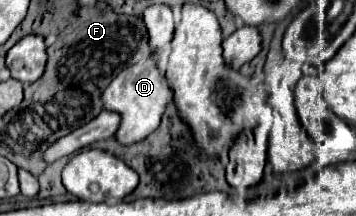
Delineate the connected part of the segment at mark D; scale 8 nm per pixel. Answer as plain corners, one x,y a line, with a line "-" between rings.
155,55
123,69
103,91
103,107
121,113
121,127
115,133
115,137
123,145
149,137
159,127
161,117
169,103
171,103
171,85
167,83
167,75
163,75

